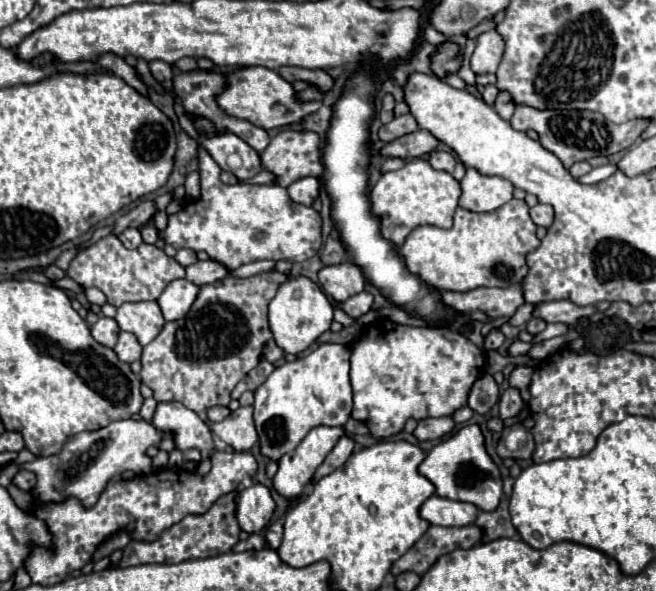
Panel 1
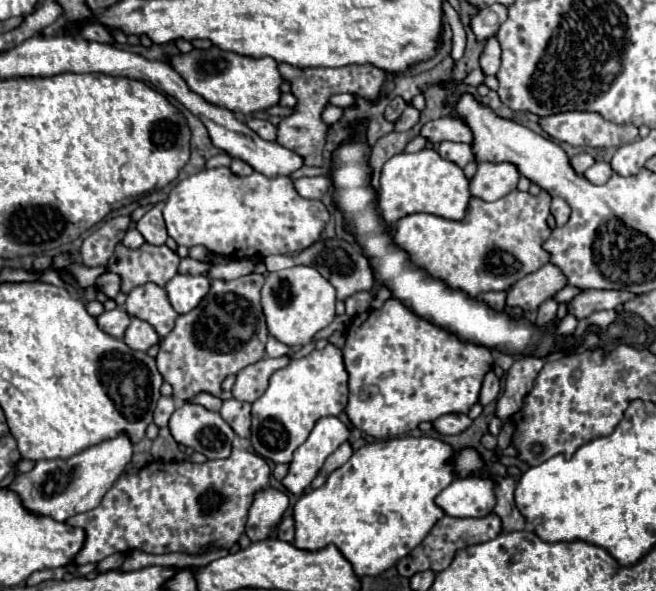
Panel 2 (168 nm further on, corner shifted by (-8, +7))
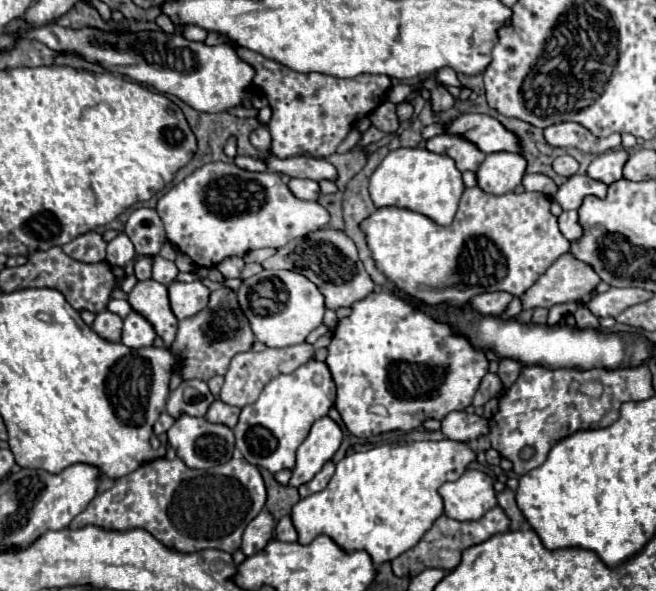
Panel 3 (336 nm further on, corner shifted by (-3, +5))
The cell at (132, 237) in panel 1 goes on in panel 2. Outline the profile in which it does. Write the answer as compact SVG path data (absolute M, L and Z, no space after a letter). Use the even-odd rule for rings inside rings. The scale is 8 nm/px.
M131 227L131 229L127 231L125 239L123 239L123 245L129 247L129 249L137 249L137 247L141 247L143 243L145 243L145 239L143 239L143 235L141 235L135 227Z

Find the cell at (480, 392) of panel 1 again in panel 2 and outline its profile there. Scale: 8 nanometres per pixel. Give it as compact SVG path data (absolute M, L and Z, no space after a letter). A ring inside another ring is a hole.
M491 371L491 373L487 373L487 377L483 379L483 387L481 387L481 395L479 395L479 403L481 405L489 405L491 401L495 401L497 399L497 395L499 395L499 379L497 379L497 375Z

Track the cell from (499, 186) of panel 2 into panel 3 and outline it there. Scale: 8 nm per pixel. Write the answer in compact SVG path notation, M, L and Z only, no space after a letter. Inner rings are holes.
M490 153L476 171L478 187L492 195L504 195L520 185L526 171L526 161L518 153Z

